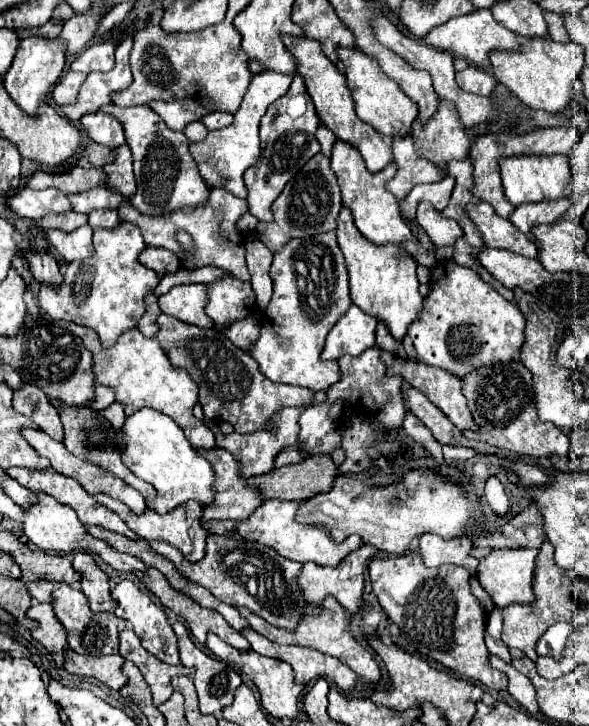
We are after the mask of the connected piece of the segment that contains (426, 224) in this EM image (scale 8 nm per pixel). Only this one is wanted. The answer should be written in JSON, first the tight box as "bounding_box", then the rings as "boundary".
{"bounding_box":[416,202,462,248],"boundary":[[[430,202],[418,204],[416,222],[426,230],[426,234],[430,236],[430,240],[436,248],[454,246],[456,238],[462,236],[462,228],[454,220],[442,216]]]}

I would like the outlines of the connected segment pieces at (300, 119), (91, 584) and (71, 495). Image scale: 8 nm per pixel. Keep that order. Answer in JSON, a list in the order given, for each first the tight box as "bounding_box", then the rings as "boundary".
[{"bounding_box":[243,76,320,220],"boundary":[[[300,76],[294,78],[290,90],[286,96],[276,100],[268,106],[266,114],[260,120],[260,140],[262,140],[262,152],[260,162],[248,168],[243,175],[246,190],[248,190],[248,210],[258,220],[272,220],[272,202],[280,196],[286,182],[314,156],[320,152],[320,144],[316,142],[316,128],[320,126],[320,118],[314,110],[314,104],[306,92],[304,80]]]},{"bounding_box":[72,550,114,612],"boundary":[[[80,550],[74,554],[72,566],[82,576],[82,592],[86,594],[92,612],[104,612],[104,610],[110,612],[114,608],[114,600],[110,596],[108,576],[98,568],[94,558],[84,550]]]},{"bounding_box":[6,466,136,538],"boundary":[[[12,466],[12,468],[6,470],[6,474],[12,476],[14,480],[18,480],[18,482],[20,482],[24,488],[28,488],[28,490],[46,492],[46,494],[54,496],[58,502],[68,504],[68,506],[78,514],[78,518],[80,518],[80,522],[82,522],[84,526],[96,524],[96,526],[104,526],[104,528],[108,528],[108,530],[114,530],[114,532],[118,532],[118,534],[136,538],[136,534],[132,534],[132,530],[128,530],[128,526],[124,524],[124,520],[120,520],[112,510],[108,510],[108,508],[104,508],[102,504],[98,504],[78,482],[72,482],[72,478],[64,478],[62,474],[56,474],[56,470],[52,470],[52,468],[48,468],[48,470],[30,470],[30,468],[16,468],[16,466]]]}]

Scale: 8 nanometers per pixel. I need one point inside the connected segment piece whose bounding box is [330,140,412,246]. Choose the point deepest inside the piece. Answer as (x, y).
(376, 214)

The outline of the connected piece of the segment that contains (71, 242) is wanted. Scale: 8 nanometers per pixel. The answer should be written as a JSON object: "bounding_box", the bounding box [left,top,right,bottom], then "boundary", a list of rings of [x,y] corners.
{"bounding_box":[46,224,92,262],"boundary":[[[88,224],[76,228],[74,232],[64,232],[64,230],[46,230],[46,236],[50,244],[62,254],[66,262],[80,260],[92,256],[92,228]]]}

